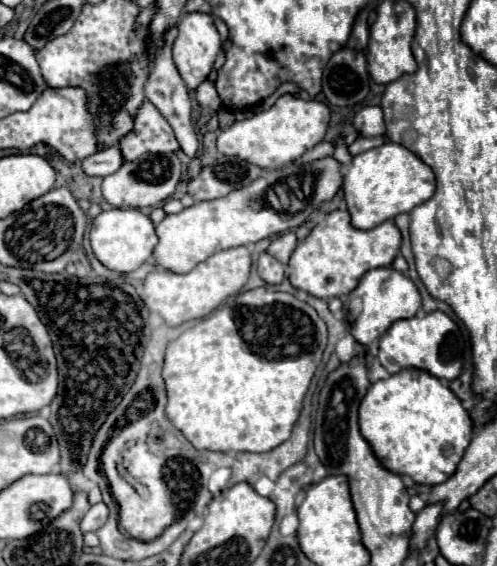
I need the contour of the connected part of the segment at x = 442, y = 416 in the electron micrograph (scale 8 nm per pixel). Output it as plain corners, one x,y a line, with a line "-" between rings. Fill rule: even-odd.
408,367
372,383
360,403
360,431
376,447
384,467
392,467
416,483
438,485
456,471
472,441
474,423
448,385
428,371

